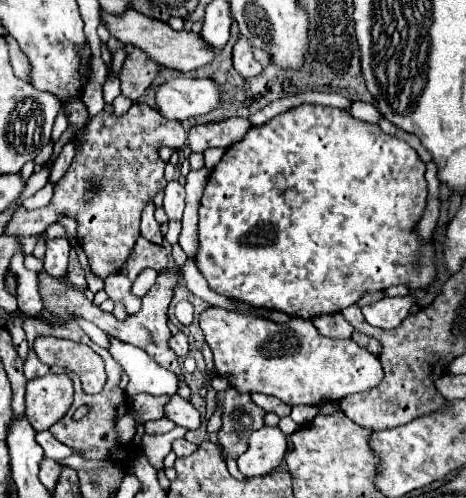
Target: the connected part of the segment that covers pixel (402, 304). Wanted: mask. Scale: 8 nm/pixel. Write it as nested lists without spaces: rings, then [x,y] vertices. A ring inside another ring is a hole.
[[[412,296],[404,298],[382,298],[378,302],[372,302],[362,308],[362,314],[368,324],[376,328],[396,328],[410,312],[410,306],[414,304]]]

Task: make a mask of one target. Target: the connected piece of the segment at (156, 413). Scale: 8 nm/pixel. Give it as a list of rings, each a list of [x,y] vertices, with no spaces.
[[[136,394],[130,398],[130,408],[132,414],[138,422],[148,422],[148,420],[158,420],[164,416],[164,404],[166,396],[152,396],[152,394]]]

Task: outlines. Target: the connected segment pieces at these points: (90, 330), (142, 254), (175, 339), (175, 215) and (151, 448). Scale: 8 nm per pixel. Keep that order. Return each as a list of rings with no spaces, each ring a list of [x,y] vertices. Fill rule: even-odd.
[[[76,316],[74,322],[90,336],[90,340],[94,340],[94,344],[98,344],[98,346],[102,346],[102,348],[108,348],[108,338],[106,338],[106,334],[104,334],[100,328],[96,328],[92,322],[88,322],[88,320],[80,318],[80,316]]]
[[[144,236],[138,238],[132,256],[126,260],[124,264],[124,274],[134,280],[144,268],[154,268],[158,272],[162,272],[168,266],[168,254],[164,250],[164,246],[156,246],[152,242],[148,242]]]
[[[184,332],[172,334],[172,338],[168,340],[168,344],[170,344],[170,350],[172,350],[176,356],[186,356],[186,354],[188,354],[188,338],[184,336]]]
[[[170,180],[164,188],[164,210],[170,220],[182,220],[184,212],[184,186],[178,180]]]
[[[176,426],[172,432],[168,434],[162,434],[162,436],[144,436],[142,438],[142,450],[144,450],[144,456],[148,458],[148,462],[156,468],[156,470],[164,470],[162,466],[162,460],[164,456],[170,452],[170,446],[176,438],[184,438],[186,434],[186,428],[180,428]]]

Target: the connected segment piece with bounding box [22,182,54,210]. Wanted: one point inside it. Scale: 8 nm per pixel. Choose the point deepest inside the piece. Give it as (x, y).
(42, 198)

